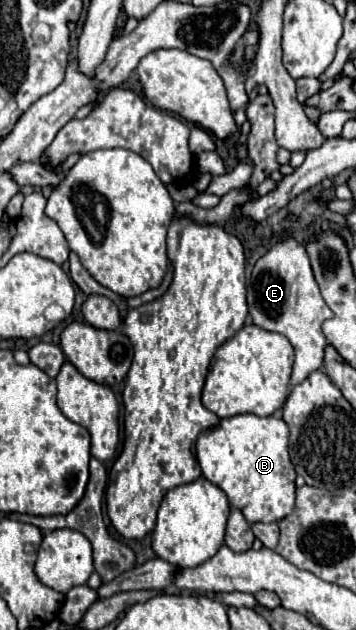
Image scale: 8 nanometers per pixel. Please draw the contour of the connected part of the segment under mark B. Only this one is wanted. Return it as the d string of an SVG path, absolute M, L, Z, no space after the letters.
M239 414L231 418L223 418L215 428L203 430L197 438L195 446L197 462L201 466L203 476L219 486L229 504L237 506L249 524L253 522L279 522L295 508L295 468L289 458L289 428L277 416L255 416L255 414Z

